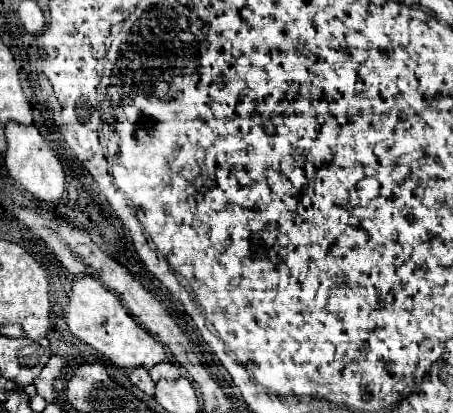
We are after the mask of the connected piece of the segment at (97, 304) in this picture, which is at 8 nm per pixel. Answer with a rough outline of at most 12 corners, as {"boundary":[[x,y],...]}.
{"boundary":[[79,277],[65,307],[69,331],[117,367],[165,361],[95,277]]}

